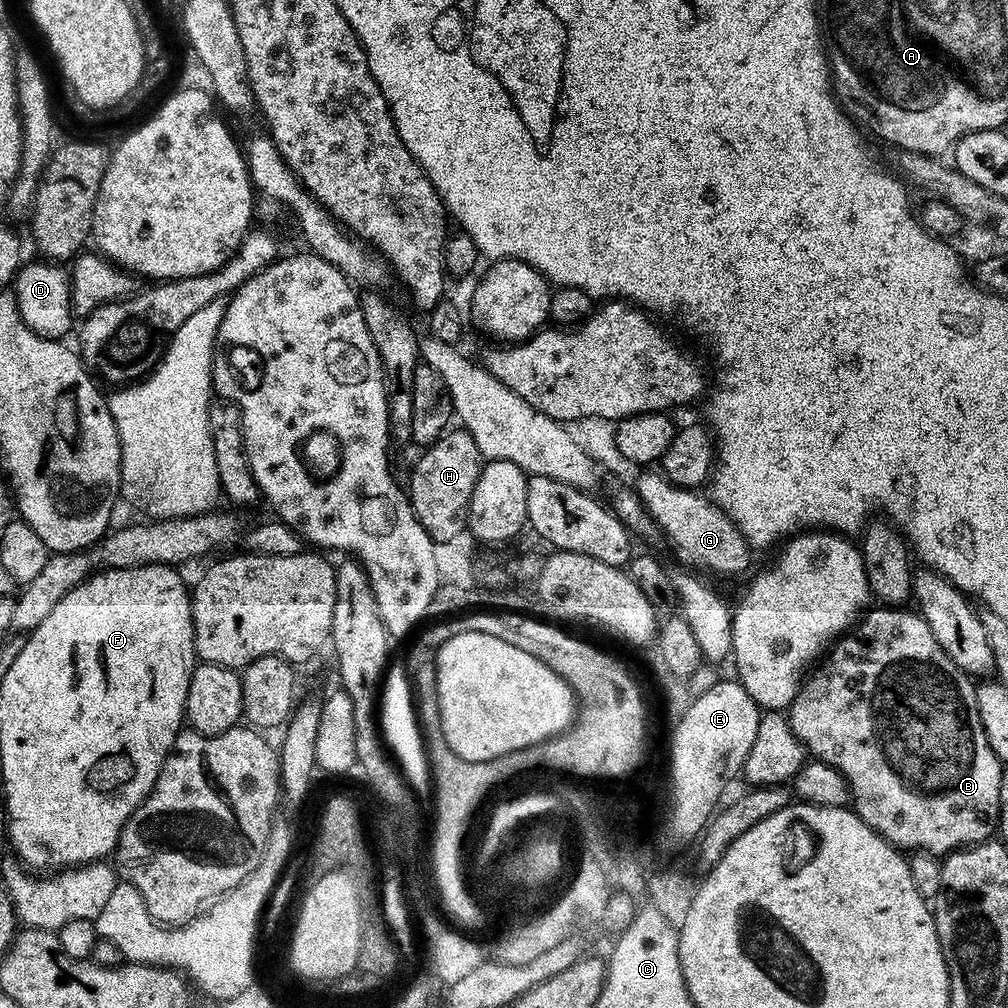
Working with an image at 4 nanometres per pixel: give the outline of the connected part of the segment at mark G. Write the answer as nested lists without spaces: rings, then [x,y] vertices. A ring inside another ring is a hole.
[[[644,470],[634,483],[634,489],[657,529],[672,543],[672,548],[693,569],[721,572],[734,576],[744,572],[754,555],[748,539],[740,533],[736,523],[707,495],[690,488],[679,488],[670,483],[659,470]],[[704,495],[704,496],[700,496]],[[696,567],[696,568],[695,568]]]

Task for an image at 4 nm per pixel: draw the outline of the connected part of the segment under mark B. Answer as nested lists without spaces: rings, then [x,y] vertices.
[[[904,606],[877,607],[872,613],[869,611],[851,631],[841,635],[831,645],[827,655],[811,669],[810,675],[801,683],[795,698],[786,709],[788,725],[794,730],[794,734],[799,738],[801,744],[804,745],[809,757],[826,762],[842,773],[848,783],[850,804],[856,815],[893,848],[897,850],[910,848],[909,850],[931,853],[932,856],[940,858],[961,848],[982,844],[998,828],[1000,787],[1005,769],[1002,767],[1002,762],[994,754],[994,750],[990,750],[990,742],[986,742],[986,734],[976,705],[976,688],[973,681],[961,672],[958,666],[951,661],[951,658],[943,652],[942,646],[934,638],[931,628],[923,616],[915,611],[912,611],[913,613],[907,612],[908,608]]]

